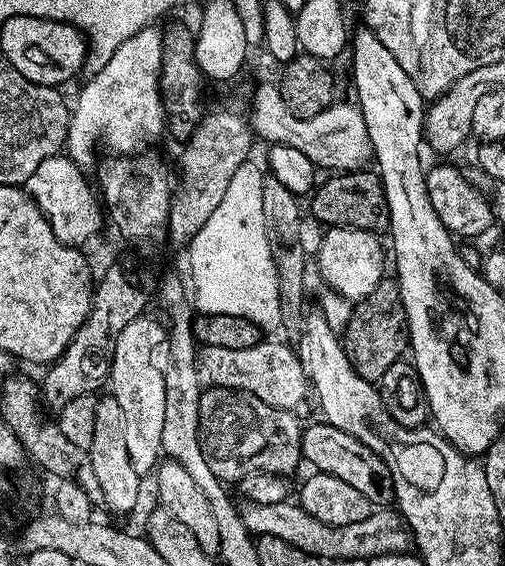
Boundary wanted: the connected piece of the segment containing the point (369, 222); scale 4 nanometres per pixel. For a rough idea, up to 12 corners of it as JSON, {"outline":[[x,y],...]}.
{"outline":[[374,170],[330,174],[309,197],[331,228],[382,234],[390,207]]}

